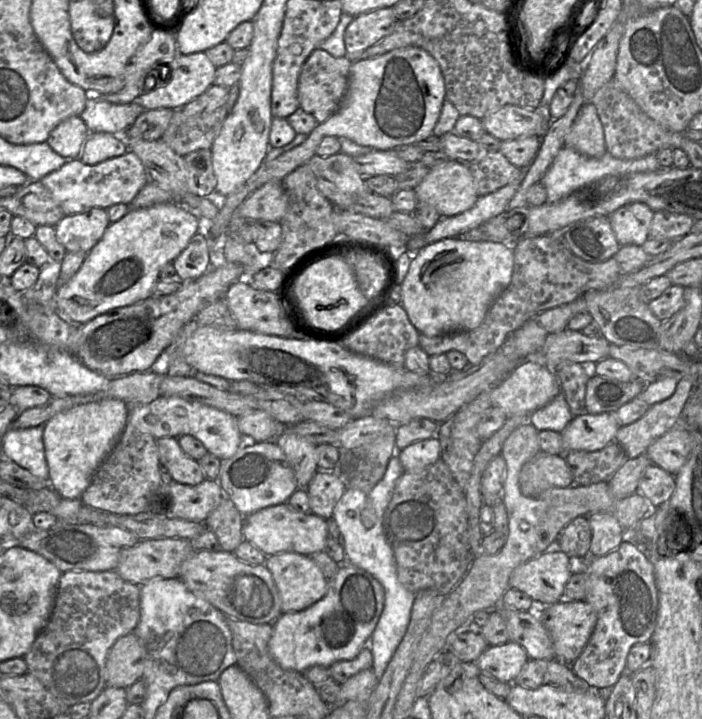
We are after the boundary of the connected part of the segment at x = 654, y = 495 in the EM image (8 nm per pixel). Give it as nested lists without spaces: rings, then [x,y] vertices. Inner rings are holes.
[[[650,464],[644,470],[636,492],[640,493],[652,508],[656,508],[670,499],[675,486],[675,476],[654,464]]]

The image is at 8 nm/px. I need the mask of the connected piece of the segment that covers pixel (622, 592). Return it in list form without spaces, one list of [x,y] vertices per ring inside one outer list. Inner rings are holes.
[[[623,541],[614,551],[591,557],[586,568],[578,569],[586,574],[586,601],[595,611],[597,621],[589,641],[579,657],[570,665],[573,673],[589,686],[612,688],[622,674],[626,673],[626,660],[630,649],[638,643],[648,643],[653,635],[657,620],[658,591],[654,567],[647,554],[634,543]]]

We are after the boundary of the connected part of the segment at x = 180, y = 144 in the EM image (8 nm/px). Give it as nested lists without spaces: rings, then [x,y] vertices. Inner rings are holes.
[[[225,106],[219,107],[211,113],[202,113],[197,116],[186,116],[181,109],[174,110],[169,126],[161,140],[182,157],[196,150],[211,149],[229,112]]]

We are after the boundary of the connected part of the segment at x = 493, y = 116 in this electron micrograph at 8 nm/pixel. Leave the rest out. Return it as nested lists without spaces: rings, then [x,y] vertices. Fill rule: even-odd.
[[[505,105],[480,119],[485,131],[500,141],[529,136],[543,137],[550,126],[536,109]]]

